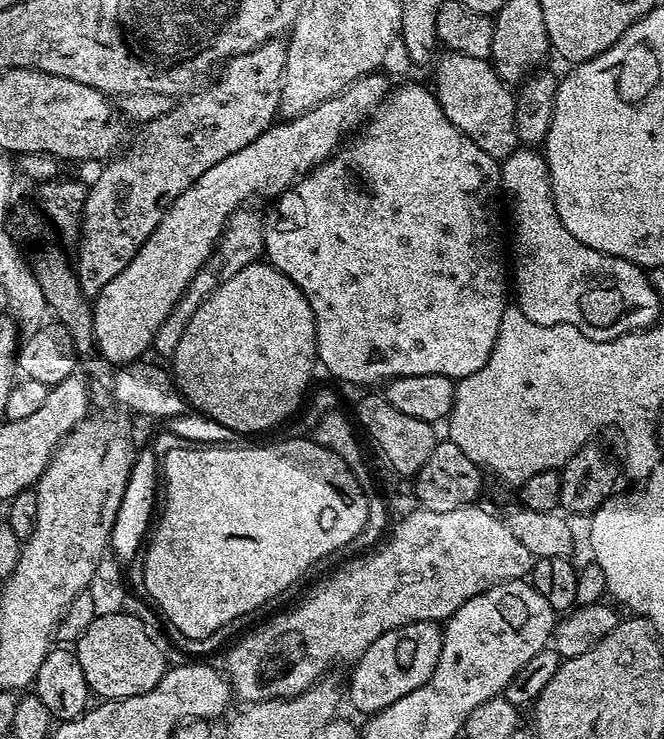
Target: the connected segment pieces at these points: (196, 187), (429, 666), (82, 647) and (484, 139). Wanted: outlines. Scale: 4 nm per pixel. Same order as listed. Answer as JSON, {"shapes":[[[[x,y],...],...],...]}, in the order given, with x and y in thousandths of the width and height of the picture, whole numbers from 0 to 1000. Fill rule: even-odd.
{"shapes":[[[[562,100],[536,108],[514,127],[461,149],[461,154],[411,166],[377,198],[316,225],[250,284],[244,300],[196,349],[184,371],[166,376],[139,411],[145,470],[161,491],[193,495],[229,470],[238,441],[262,419],[292,371],[313,353],[337,315],[343,296],[363,286],[378,265],[420,267],[468,227],[494,215],[520,187],[529,185],[586,129],[586,104]]],[[[631,839],[599,853],[587,853],[557,873],[529,900],[530,916],[521,920],[521,947],[547,966],[574,963],[581,955],[611,945],[654,912],[669,873],[669,851],[655,839]]],[[[193,829],[146,834],[111,867],[111,881],[134,932],[157,947],[188,947],[220,939],[220,934],[238,928],[250,908],[248,890],[226,866],[217,844]]],[[[670,69],[667,74],[654,87],[654,123],[672,160],[678,160],[678,165],[684,165],[684,171],[690,171],[702,187],[726,198],[732,208],[748,214],[765,211],[780,199],[774,176],[777,131],[773,120],[748,100],[735,81],[708,78],[694,70]]]]}

